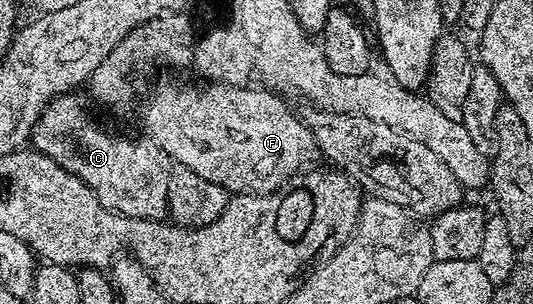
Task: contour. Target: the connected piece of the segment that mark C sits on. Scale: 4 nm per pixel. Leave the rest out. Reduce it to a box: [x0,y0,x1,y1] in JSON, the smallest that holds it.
[31,95,171,220]

